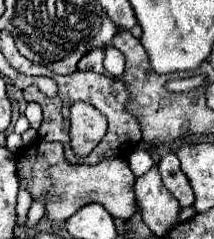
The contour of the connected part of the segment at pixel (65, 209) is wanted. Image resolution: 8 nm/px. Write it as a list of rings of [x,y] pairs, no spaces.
[[[36,139],[32,145],[22,147],[16,153],[16,175],[32,199],[46,199],[46,217],[52,221],[66,221],[86,203],[100,203],[112,217],[128,221],[136,213],[134,201],[134,175],[124,159],[106,159],[98,165],[70,165],[64,159],[60,143],[48,143]]]

